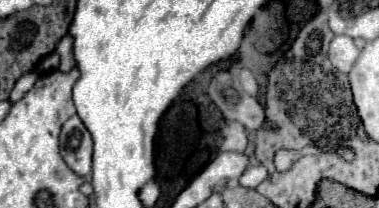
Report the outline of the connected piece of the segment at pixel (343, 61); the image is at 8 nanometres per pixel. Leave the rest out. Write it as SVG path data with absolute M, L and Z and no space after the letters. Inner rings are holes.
M336 35L336 37L332 39L330 51L328 51L328 59L330 59L330 63L332 63L338 71L348 73L350 67L354 65L354 61L358 59L358 55L360 55L360 51L356 49L356 45L354 45L354 41L352 41L350 37L346 37L346 35Z

